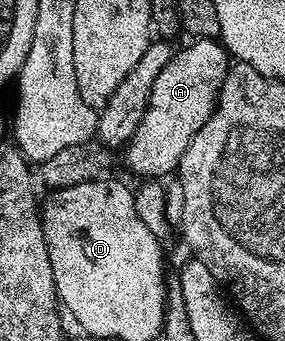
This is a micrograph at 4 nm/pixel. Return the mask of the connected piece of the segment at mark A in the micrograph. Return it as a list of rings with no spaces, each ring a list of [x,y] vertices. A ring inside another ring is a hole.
[[[196,38],[186,49],[178,48],[171,63],[159,71],[151,99],[139,127],[124,146],[125,165],[137,179],[165,179],[181,164],[183,155],[195,135],[211,119],[221,94],[225,77],[231,68],[231,54],[220,40]]]

